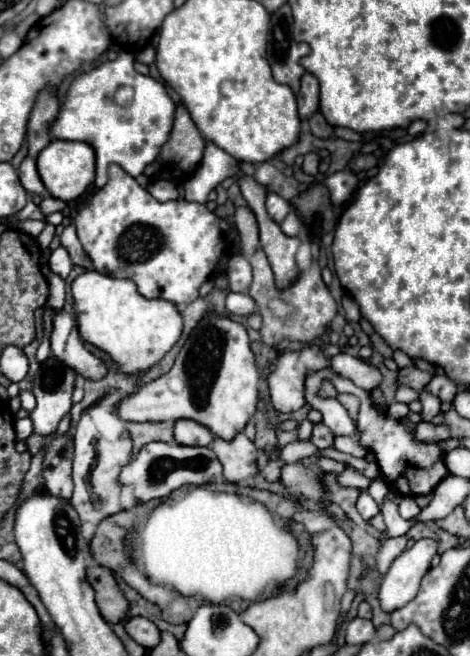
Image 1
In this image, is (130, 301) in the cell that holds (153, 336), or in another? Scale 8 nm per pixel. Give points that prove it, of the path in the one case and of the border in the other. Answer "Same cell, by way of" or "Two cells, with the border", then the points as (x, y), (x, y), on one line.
Same cell, by way of (142, 319)

